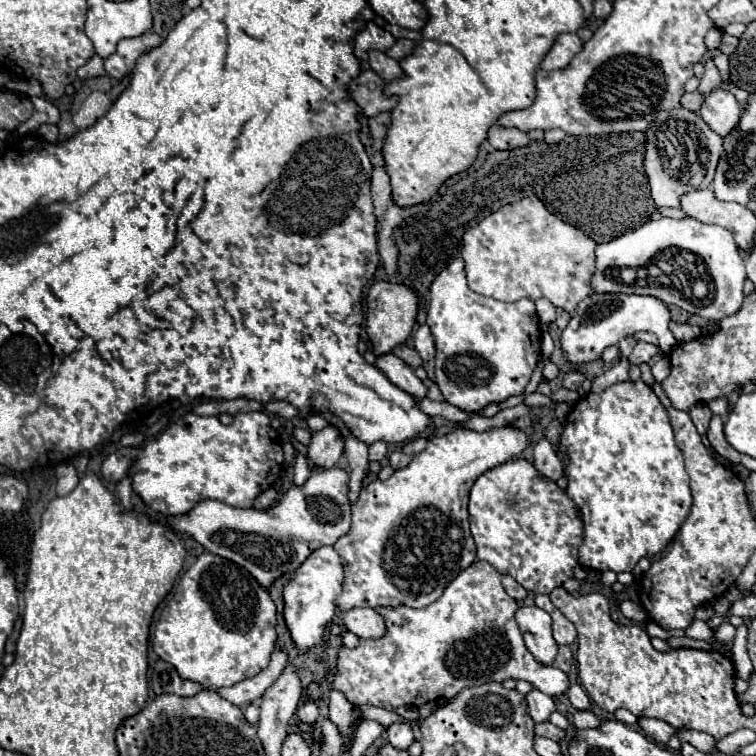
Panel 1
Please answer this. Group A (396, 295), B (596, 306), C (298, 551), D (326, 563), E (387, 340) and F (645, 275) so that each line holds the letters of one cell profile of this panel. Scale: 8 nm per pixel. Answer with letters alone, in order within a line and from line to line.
A E
B
C
D
F

